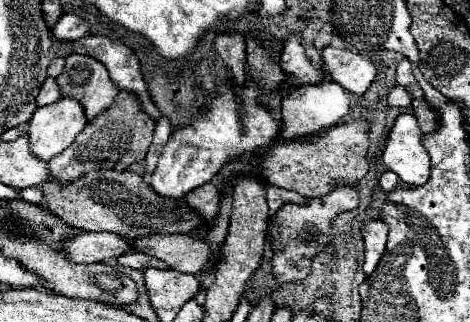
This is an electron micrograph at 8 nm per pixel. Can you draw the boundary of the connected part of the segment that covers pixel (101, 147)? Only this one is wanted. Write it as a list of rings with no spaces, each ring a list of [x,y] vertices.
[[[120,92],[114,100],[114,104],[94,118],[92,122],[86,124],[86,128],[78,134],[78,138],[56,158],[48,162],[48,180],[60,182],[60,184],[70,184],[76,178],[94,172],[94,170],[126,170],[130,164],[144,160],[148,146],[152,142],[152,132],[154,132],[154,122],[140,110],[140,102],[132,98],[128,92]]]

